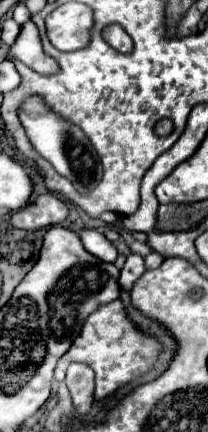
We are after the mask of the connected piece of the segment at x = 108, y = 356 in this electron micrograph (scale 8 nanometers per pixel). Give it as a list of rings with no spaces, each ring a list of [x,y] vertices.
[[[110,301],[106,305],[100,305],[82,325],[80,335],[74,339],[72,347],[64,353],[64,359],[86,363],[96,373],[96,389],[94,397],[96,401],[102,401],[116,393],[120,387],[132,383],[136,377],[148,373],[158,357],[162,347],[158,347],[158,339],[144,333],[126,313],[122,307],[122,301]]]

